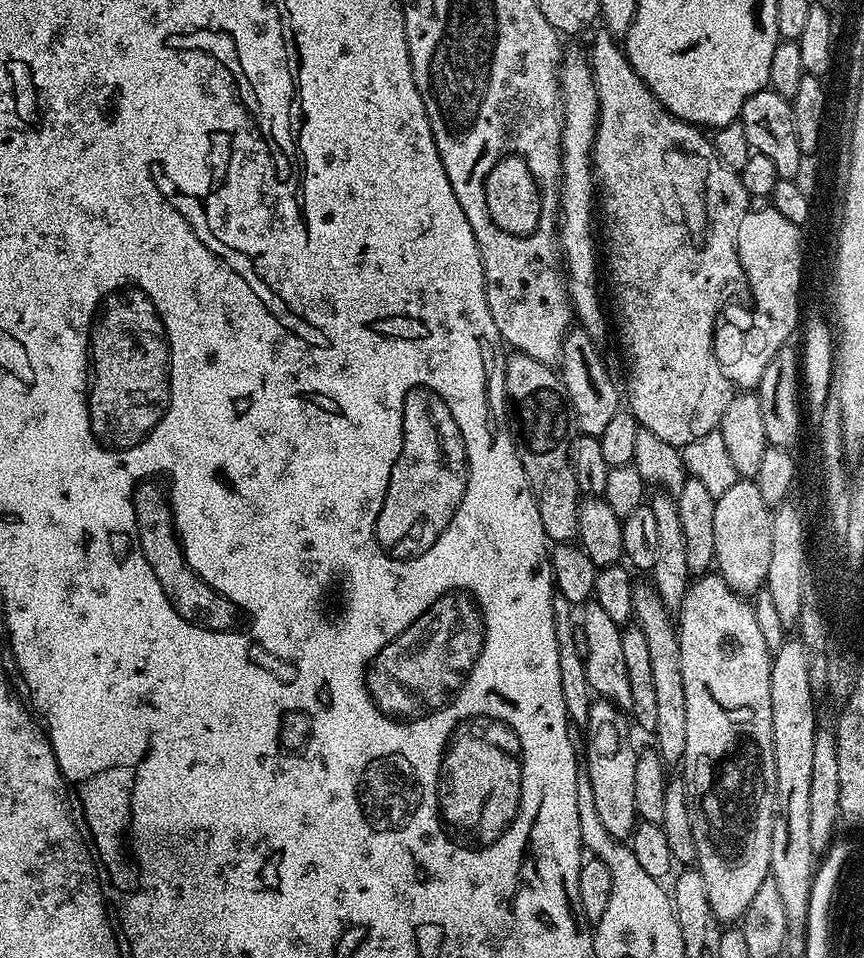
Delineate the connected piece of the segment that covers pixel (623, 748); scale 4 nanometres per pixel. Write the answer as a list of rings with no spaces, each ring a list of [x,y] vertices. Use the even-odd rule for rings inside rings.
[[[596,698],[589,706],[586,730],[588,730],[586,771],[590,790],[594,794],[594,810],[598,810],[602,826],[606,826],[606,830],[615,840],[627,841],[638,823],[634,800],[634,770],[638,748],[632,745],[633,725],[625,709],[616,707],[609,700]]]

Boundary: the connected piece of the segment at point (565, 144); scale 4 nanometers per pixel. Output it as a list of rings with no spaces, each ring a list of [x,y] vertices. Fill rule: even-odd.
[[[572,48],[563,53],[560,66],[560,94],[564,114],[564,129],[560,135],[560,223],[558,235],[562,253],[562,268],[566,273],[568,298],[579,327],[585,328],[589,336],[600,338],[604,332],[604,308],[600,305],[600,292],[596,289],[598,276],[598,240],[594,235],[594,169],[592,166],[592,147],[596,137],[598,118],[598,90],[594,86],[592,65],[589,57]]]

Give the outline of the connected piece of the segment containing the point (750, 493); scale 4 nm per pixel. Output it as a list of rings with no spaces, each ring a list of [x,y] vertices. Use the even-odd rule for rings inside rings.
[[[740,478],[714,506],[715,571],[741,596],[748,598],[765,587],[770,565],[773,509],[762,498],[755,479]]]

